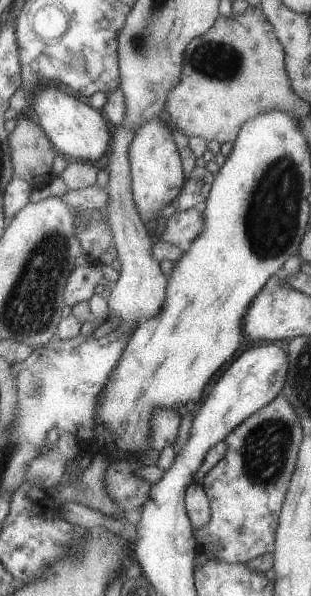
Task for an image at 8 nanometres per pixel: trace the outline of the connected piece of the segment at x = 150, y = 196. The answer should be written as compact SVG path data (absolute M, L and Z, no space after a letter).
M163 116L145 122L134 132L129 157L133 199L140 218L150 226L159 217L162 209L179 197L186 182L177 144L163 123Z

